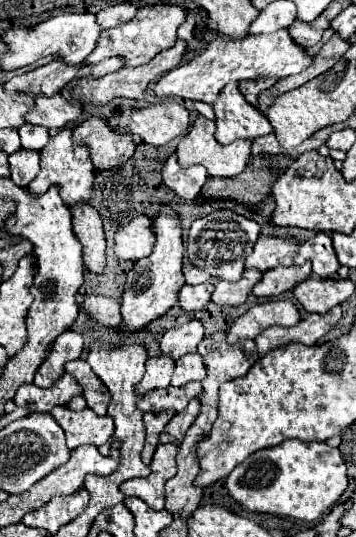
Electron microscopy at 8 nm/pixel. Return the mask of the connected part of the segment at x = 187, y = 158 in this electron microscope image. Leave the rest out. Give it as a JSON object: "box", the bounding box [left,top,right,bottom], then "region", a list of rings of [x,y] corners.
{"box":[175,117,251,177],"region":[[[197,117],[193,127],[189,129],[189,133],[179,141],[177,149],[175,149],[175,155],[177,155],[177,163],[181,167],[189,167],[189,165],[203,165],[207,169],[207,175],[211,177],[235,177],[239,175],[249,157],[251,157],[251,141],[245,141],[245,139],[237,139],[235,143],[231,145],[219,145],[213,137],[215,133],[215,121],[209,121],[205,117]]]}

